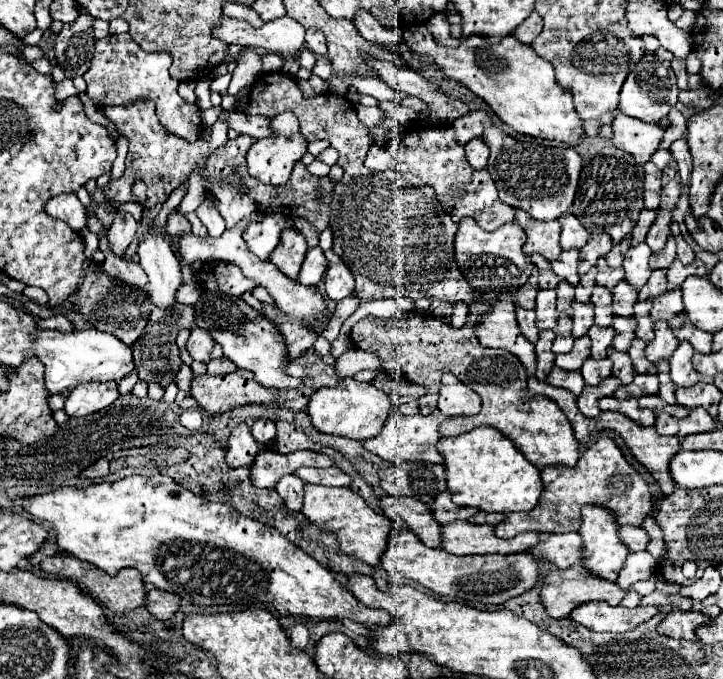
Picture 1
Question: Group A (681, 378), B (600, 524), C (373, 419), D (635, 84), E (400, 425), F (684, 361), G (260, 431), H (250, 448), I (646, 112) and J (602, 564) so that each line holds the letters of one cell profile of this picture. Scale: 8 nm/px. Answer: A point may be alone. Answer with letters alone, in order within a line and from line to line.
A F
B J
C
D I
E
G
H

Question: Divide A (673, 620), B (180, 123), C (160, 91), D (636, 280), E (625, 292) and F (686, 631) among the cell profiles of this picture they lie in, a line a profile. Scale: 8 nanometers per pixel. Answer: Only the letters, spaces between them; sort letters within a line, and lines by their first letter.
A F
B C
D
E

